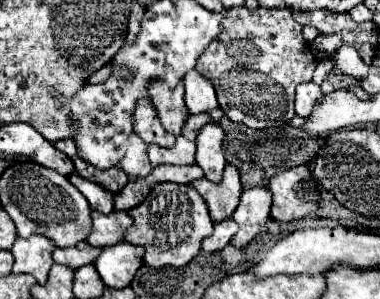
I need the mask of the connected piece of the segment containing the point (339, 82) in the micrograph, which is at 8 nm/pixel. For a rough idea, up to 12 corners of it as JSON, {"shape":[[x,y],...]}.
{"shape":[[337,69],[321,83],[323,93],[361,85],[355,77],[347,77]]}

